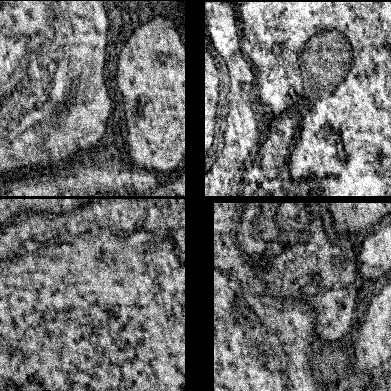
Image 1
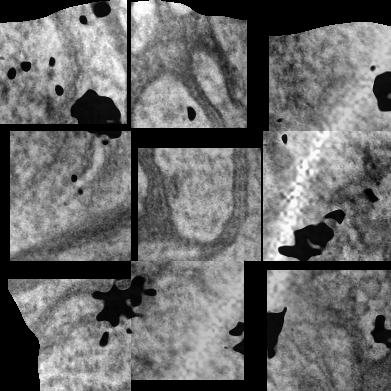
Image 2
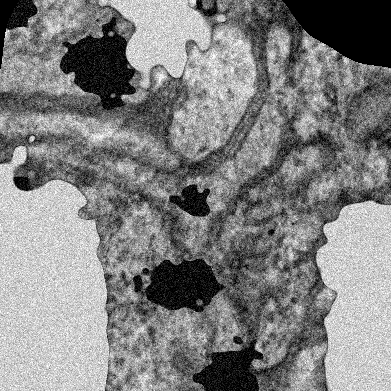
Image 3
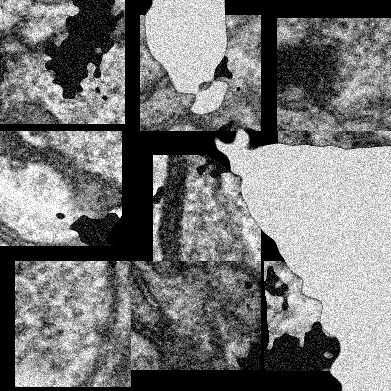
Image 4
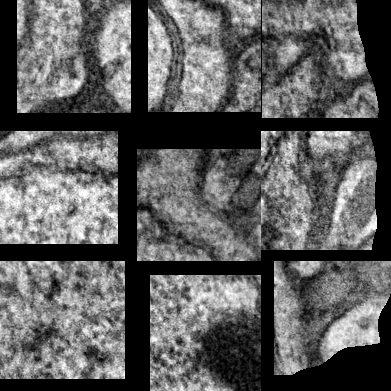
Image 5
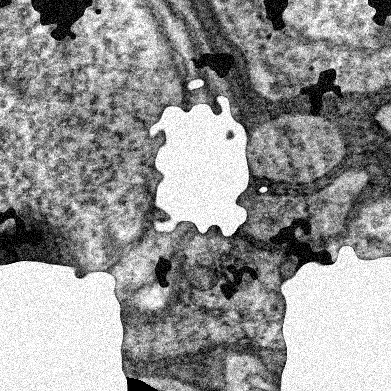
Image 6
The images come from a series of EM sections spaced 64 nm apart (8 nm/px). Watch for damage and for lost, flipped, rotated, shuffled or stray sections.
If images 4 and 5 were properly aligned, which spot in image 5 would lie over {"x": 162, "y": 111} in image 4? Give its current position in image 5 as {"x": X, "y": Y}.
{"x": 202, "y": 227}

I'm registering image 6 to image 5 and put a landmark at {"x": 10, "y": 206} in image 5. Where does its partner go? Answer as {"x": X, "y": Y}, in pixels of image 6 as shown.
{"x": 141, "y": 56}

